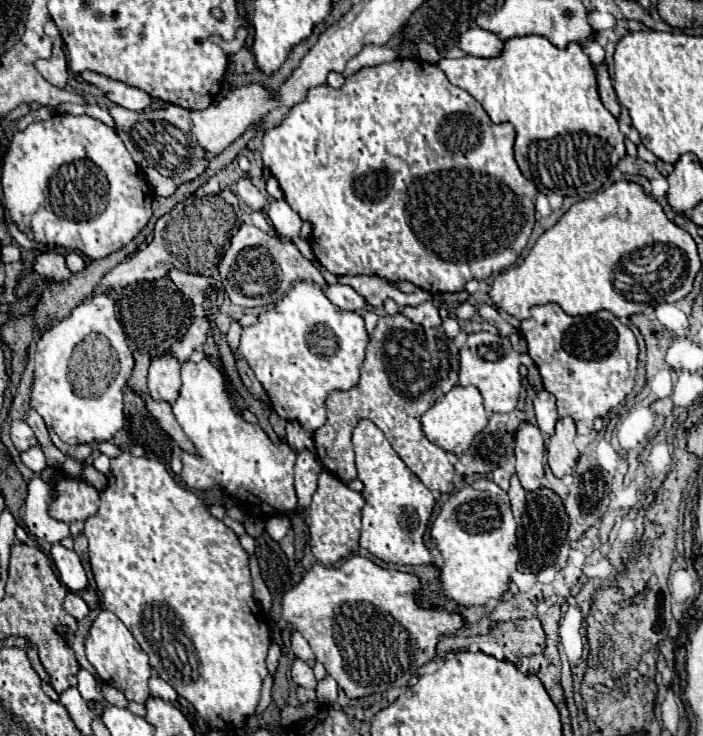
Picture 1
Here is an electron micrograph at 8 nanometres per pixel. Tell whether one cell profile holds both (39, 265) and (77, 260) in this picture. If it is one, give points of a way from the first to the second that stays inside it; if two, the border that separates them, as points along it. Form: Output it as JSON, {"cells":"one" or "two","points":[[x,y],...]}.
{"cells":"two","points":[[64,253],[66,266],[72,274]]}

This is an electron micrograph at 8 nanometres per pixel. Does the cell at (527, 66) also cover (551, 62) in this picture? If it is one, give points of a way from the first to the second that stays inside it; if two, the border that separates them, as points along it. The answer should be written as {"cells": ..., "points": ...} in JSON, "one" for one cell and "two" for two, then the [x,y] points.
{"cells":"one","points":[[537,60]]}

